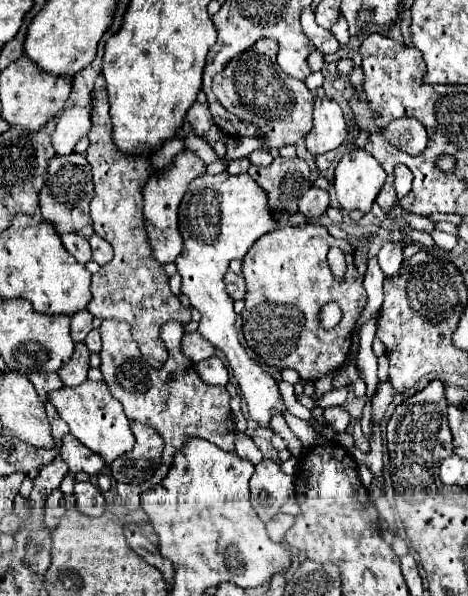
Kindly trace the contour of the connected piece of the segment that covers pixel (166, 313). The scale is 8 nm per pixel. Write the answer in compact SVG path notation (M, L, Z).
M97 91L93 95L93 125L89 131L89 149L87 161L93 169L93 185L95 197L89 203L89 213L93 219L93 229L99 237L111 243L115 257L111 263L103 265L97 275L93 275L93 301L89 303L89 313L99 319L123 319L129 321L133 339L137 341L141 355L147 359L149 365L161 367L167 361L167 349L159 339L159 327L167 321L189 323L191 311L181 305L179 297L169 289L169 277L161 263L157 263L151 255L151 245L145 231L145 217L143 217L143 199L141 189L153 171L149 157L129 157L121 153L113 145L111 137L111 117L109 117L109 103L107 93Z

